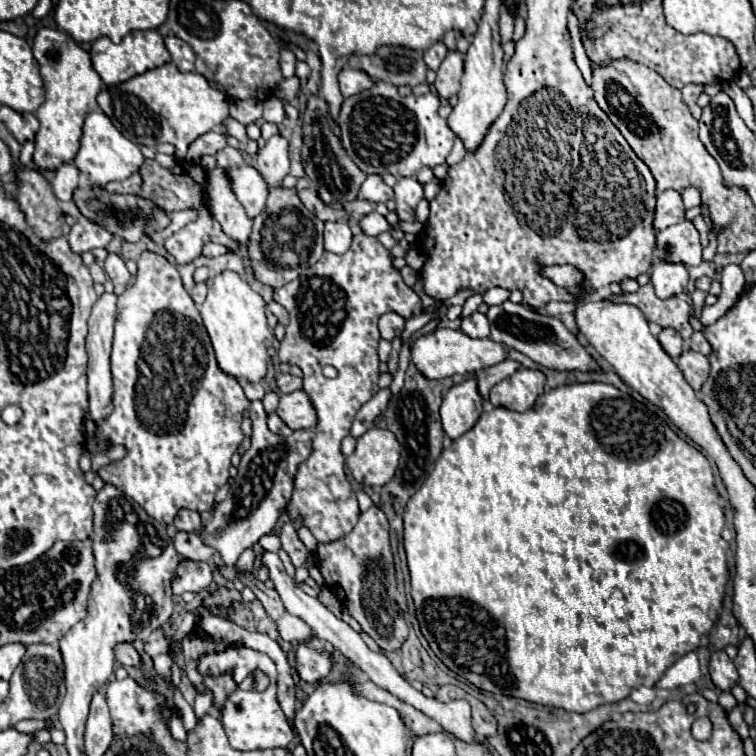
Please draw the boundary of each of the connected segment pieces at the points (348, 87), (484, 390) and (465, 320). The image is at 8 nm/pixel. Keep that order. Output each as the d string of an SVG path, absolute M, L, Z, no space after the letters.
M344 67L340 71L338 81L340 81L340 91L342 91L344 97L352 97L352 95L366 91L374 85L364 71L356 71L356 69L350 69L350 67Z
M509 358L504 360L504 363L498 363L492 367L488 367L477 371L474 375L478 381L478 391L480 391L484 402L489 400L490 389L500 381L510 377L519 368L519 364Z
M472 313L470 317L462 317L462 327L460 327L468 337L490 337L490 325L486 315L482 313Z

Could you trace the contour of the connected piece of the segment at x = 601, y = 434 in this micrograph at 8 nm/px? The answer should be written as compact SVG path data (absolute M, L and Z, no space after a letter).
M574 383L574 385L564 385L564 387L556 387L548 393L542 393L536 399L536 405L524 413L516 413L504 407L494 407L492 411L484 411L478 419L478 423L466 431L460 439L456 439L448 449L442 451L442 455L438 457L434 471L428 475L426 483L416 491L416 495L408 501L406 505L406 513L404 513L404 549L408 555L408 569L410 569L410 581L412 581L412 599L416 605L416 619L420 623L422 635L428 639L432 651L436 653L436 657L454 673L458 673L460 677L468 679L472 685L476 685L482 691L490 691L496 695L512 695L512 697L520 697L532 703L540 703L540 705L548 705L548 707L560 707L566 711L576 711L576 713L586 713L592 711L600 705L606 703L618 703L622 699L626 699L630 695L632 689L636 687L654 687L658 683L658 679L664 675L664 671L682 655L694 651L700 647L700 641L704 635L710 633L712 625L718 619L718 611L722 607L722 599L724 599L724 587L728 581L728 567L726 567L726 551L728 551L728 541L722 539L722 529L724 529L724 513L720 507L720 495L714 487L714 473L710 467L710 461L704 457L704 453L700 453L696 447L692 447L690 443L686 443L684 439L680 439L670 427L668 423L658 417L654 411L650 411L644 403L638 403L636 399L632 399L628 393L622 393L620 389L616 389L614 385L606 385L606 383Z

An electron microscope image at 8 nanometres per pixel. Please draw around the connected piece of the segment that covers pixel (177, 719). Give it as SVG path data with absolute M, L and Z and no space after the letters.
M178 709L174 711L174 717L172 717L172 721L170 721L170 731L172 731L172 735L174 735L176 739L180 739L180 741L186 739L186 731L184 731L184 725L182 725L182 715L178 713Z

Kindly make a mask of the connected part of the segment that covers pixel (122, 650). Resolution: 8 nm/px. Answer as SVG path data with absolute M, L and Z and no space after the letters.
M118 643L116 645L116 661L120 665L124 665L124 667L128 667L128 665L134 665L134 667L142 665L142 659L136 653L136 649L134 649L132 643Z

